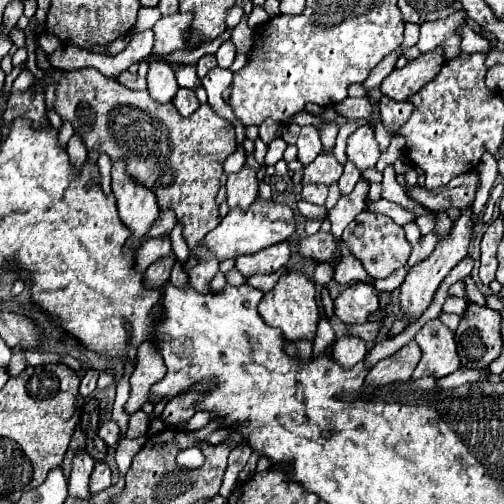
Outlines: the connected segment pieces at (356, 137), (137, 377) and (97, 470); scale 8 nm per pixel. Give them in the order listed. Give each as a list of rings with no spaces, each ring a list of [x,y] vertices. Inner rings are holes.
[[[362,126],[354,134],[350,134],[346,156],[360,170],[374,168],[374,164],[376,164],[376,160],[380,156],[380,148],[378,148],[378,142],[374,138],[374,130],[370,126]]]
[[[142,344],[138,352],[138,364],[130,374],[130,398],[124,404],[124,410],[128,414],[138,412],[140,406],[148,402],[148,388],[156,384],[156,380],[162,380],[164,374],[166,368],[164,362],[160,360],[160,352],[156,352],[156,346]]]
[[[98,462],[94,466],[92,476],[90,476],[90,492],[96,494],[100,490],[106,490],[110,484],[112,482],[110,482],[110,468],[108,468],[108,464],[106,462]]]

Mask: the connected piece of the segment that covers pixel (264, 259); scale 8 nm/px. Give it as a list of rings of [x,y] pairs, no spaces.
[[[274,244],[272,248],[264,248],[264,252],[256,252],[252,256],[240,256],[236,260],[236,270],[244,276],[250,274],[272,274],[286,266],[290,258],[290,244]]]

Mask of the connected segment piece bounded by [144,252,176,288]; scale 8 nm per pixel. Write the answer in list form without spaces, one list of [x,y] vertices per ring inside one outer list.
[[[170,252],[168,256],[156,260],[156,262],[154,262],[146,272],[144,272],[144,280],[146,280],[148,288],[156,288],[156,286],[166,284],[168,278],[170,278],[170,270],[172,270],[174,262],[176,262],[174,252]]]

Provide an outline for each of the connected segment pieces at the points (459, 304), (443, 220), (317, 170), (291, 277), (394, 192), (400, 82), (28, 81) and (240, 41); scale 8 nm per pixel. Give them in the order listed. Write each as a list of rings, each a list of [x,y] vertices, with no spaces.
[[[448,296],[444,306],[442,306],[442,312],[450,312],[450,314],[460,314],[464,312],[468,306],[468,302],[464,298],[454,298],[454,296]]]
[[[436,212],[436,232],[440,234],[440,238],[444,238],[448,234],[448,228],[452,228],[452,220],[444,214],[444,212]]]
[[[322,152],[312,164],[308,164],[304,168],[304,180],[302,184],[310,184],[310,182],[322,182],[322,184],[334,184],[342,174],[342,164],[336,160],[334,152]]]
[[[288,270],[280,276],[280,280],[276,282],[276,286],[264,294],[264,298],[258,304],[258,314],[262,316],[262,320],[268,326],[280,328],[284,338],[290,342],[296,342],[300,338],[308,338],[314,340],[316,334],[316,326],[318,326],[318,318],[320,318],[320,310],[316,304],[316,294],[314,294],[314,282],[296,270]]]
[[[388,166],[382,174],[384,174],[384,178],[382,178],[382,198],[390,200],[390,202],[396,202],[396,204],[400,204],[402,208],[412,210],[412,212],[416,212],[416,214],[424,214],[424,212],[428,212],[426,208],[420,208],[416,202],[408,200],[406,192],[404,192],[402,186],[396,182],[394,166]]]
[[[436,48],[428,54],[420,54],[416,60],[408,62],[402,70],[394,70],[382,82],[382,94],[390,96],[392,100],[408,100],[414,96],[422,86],[426,86],[444,66],[444,50]]]
[[[23,69],[13,82],[11,93],[27,90],[35,81],[35,76],[27,69]]]
[[[246,16],[242,18],[242,22],[232,30],[232,36],[230,40],[234,42],[236,46],[236,52],[246,52],[252,48],[252,42],[254,42],[254,32],[248,28],[246,24]]]

